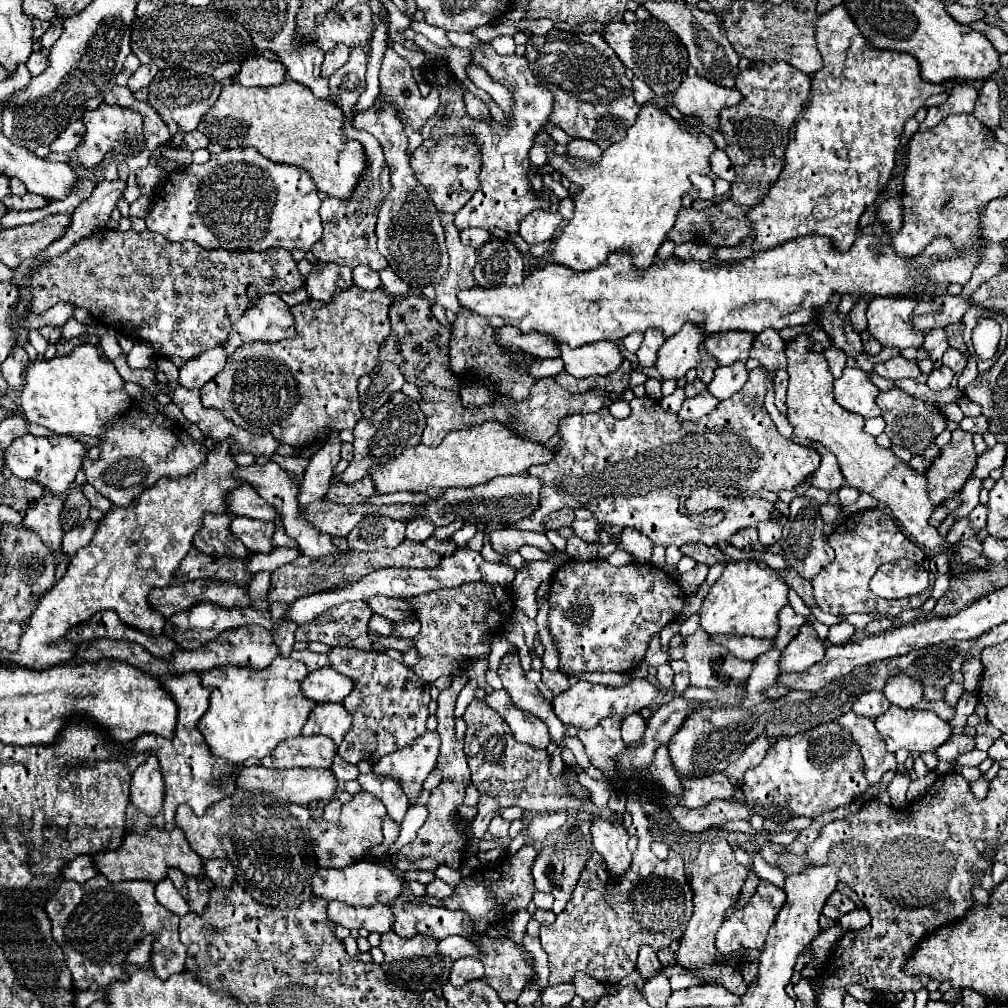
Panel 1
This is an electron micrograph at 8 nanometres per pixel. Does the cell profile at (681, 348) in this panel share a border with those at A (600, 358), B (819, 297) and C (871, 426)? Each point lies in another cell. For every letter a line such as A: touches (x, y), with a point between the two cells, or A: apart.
A: apart
B: touches (684, 325)
C: apart

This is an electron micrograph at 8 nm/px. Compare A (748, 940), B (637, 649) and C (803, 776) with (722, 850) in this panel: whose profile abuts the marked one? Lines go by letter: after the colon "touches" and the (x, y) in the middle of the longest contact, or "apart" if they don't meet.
A: touches (716, 935)
B: apart
C: apart

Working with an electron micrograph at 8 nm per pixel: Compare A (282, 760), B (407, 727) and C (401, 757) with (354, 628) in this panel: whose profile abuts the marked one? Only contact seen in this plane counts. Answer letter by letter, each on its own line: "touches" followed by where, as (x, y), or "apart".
A: apart
B: touches (353, 647)
C: apart

